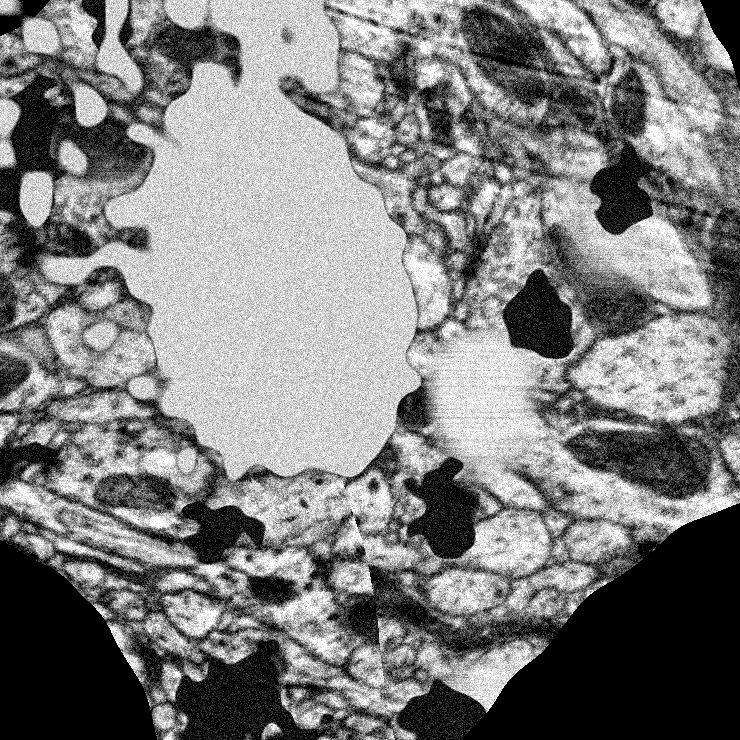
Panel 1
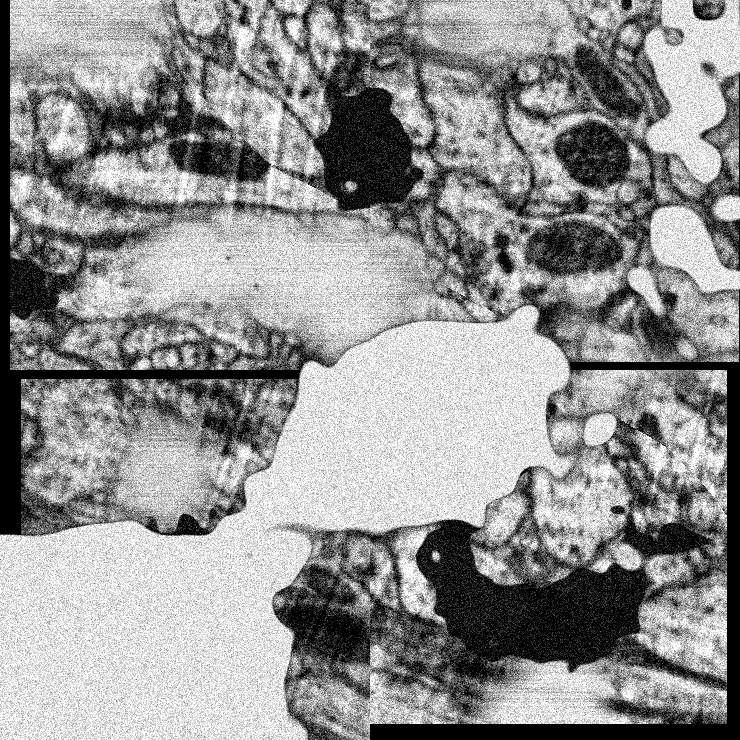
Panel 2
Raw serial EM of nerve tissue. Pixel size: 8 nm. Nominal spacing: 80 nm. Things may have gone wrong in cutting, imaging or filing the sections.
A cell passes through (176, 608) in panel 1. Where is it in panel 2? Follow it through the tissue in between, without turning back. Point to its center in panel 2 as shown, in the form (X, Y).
(552, 96)

